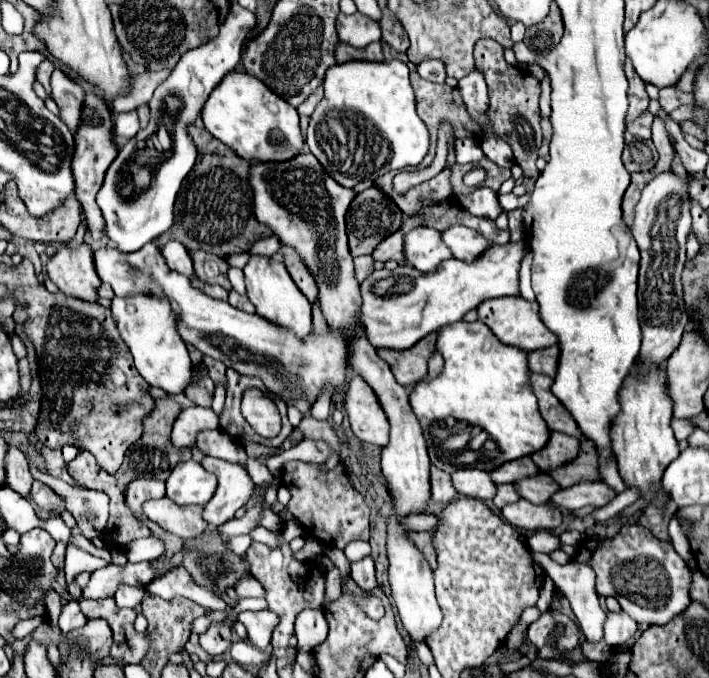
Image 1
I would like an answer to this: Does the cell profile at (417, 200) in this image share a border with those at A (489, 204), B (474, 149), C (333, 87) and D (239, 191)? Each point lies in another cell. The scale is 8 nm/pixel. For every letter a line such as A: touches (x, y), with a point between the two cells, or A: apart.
A: touches (462, 193)
B: touches (455, 155)
C: touches (384, 173)
D: apart

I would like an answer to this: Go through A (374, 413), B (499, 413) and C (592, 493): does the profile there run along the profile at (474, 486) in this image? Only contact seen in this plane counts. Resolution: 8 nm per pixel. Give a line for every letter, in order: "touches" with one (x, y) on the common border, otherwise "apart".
A: apart
B: touches (471, 467)
C: apart

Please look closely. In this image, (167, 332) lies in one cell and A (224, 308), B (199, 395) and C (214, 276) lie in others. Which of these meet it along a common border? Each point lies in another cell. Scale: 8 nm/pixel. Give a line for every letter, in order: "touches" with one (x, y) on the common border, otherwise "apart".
A: touches (166, 302)
B: touches (188, 385)
C: apart

